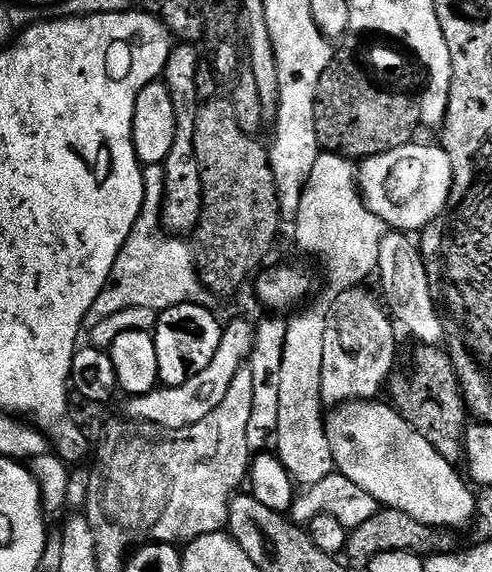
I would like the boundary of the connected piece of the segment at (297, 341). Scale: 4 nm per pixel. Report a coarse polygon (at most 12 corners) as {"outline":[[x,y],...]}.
{"outline":[[326,298],[287,319],[277,454],[336,474],[321,393]]}

